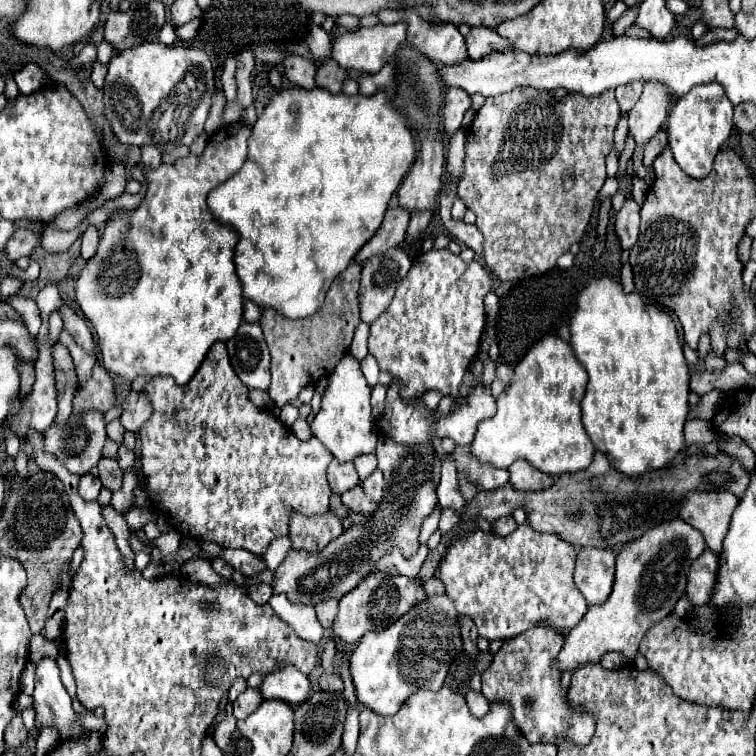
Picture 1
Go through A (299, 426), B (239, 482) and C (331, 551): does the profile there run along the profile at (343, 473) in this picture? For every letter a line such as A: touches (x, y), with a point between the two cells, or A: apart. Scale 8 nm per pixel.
A: apart
B: touches (326, 477)
C: apart

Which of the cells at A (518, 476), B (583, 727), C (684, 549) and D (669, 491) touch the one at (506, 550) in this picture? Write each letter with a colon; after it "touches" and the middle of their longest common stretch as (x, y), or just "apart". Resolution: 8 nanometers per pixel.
A: apart
B: touches (535, 627)
C: touches (578, 622)
D: touches (553, 533)

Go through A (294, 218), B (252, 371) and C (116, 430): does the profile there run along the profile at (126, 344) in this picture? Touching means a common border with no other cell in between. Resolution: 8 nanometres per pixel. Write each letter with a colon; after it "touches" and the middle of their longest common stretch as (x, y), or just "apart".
A: touches (230, 224)
B: touches (235, 331)
C: apart

